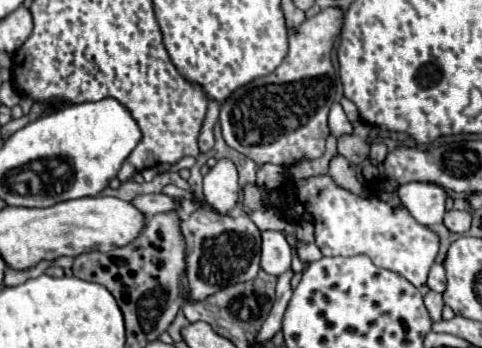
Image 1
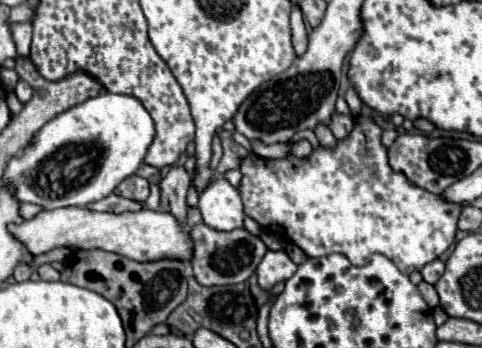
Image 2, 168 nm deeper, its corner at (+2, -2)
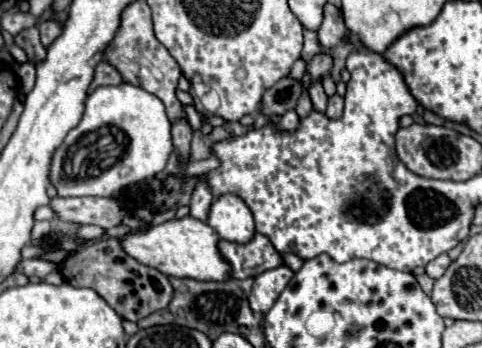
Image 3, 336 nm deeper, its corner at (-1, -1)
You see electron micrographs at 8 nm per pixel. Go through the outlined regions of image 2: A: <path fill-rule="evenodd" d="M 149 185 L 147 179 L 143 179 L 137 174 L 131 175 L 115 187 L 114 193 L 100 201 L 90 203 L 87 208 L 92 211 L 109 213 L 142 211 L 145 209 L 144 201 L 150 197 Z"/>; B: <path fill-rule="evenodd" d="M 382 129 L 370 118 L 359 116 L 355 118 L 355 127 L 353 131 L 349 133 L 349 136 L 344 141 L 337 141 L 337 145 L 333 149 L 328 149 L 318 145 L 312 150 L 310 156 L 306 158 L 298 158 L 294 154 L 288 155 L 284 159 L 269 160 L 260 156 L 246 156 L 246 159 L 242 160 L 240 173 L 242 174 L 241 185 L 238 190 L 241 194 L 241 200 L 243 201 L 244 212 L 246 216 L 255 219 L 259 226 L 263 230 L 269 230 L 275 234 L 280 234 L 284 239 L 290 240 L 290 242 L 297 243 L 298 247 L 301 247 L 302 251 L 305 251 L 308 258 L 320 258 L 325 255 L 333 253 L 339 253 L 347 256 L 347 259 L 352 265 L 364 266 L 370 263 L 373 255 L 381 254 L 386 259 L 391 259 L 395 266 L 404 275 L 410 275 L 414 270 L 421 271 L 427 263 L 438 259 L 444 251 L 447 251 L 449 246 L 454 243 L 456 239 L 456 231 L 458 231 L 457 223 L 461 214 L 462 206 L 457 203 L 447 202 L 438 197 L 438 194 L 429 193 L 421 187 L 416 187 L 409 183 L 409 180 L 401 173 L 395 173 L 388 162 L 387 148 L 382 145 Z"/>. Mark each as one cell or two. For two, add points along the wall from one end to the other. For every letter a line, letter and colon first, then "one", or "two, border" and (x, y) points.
A: two, border (114, 192), (129, 198), (143, 202)
B: one

